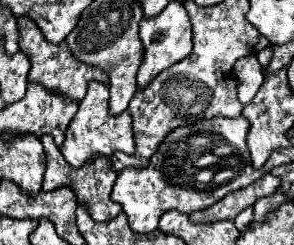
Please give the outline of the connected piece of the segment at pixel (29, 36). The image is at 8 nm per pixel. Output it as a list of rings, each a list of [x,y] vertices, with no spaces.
[[[21,16],[21,20],[17,20],[17,24],[19,24],[21,52],[27,54],[27,58],[31,60],[31,70],[29,70],[31,82],[39,82],[51,90],[57,90],[59,94],[75,98],[75,100],[81,100],[85,96],[87,84],[91,80],[109,82],[109,76],[101,68],[93,68],[91,64],[79,64],[75,60],[73,52],[69,52],[69,46],[65,44],[65,40],[61,44],[49,44],[49,40],[45,40],[45,36],[41,36],[41,30],[37,28],[37,24],[33,24],[33,20],[29,20],[27,16]]]

